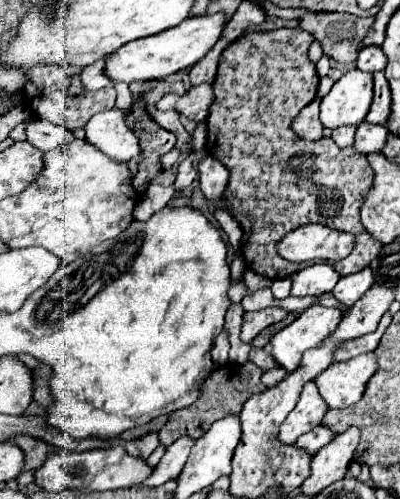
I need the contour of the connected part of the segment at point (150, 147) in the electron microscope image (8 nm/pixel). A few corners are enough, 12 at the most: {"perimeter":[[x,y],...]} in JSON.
{"perimeter":[[142,99],[126,113],[138,135],[142,161],[134,187],[164,171],[160,159],[174,147],[176,135],[152,119]]}

